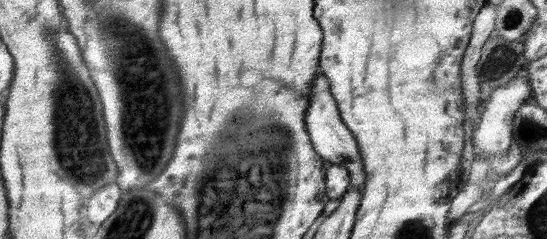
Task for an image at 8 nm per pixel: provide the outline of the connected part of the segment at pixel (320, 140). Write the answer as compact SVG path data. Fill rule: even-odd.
M321 72L312 81L312 89L310 89L308 100L310 100L310 103L308 103L308 109L306 109L304 122L306 122L306 130L308 130L310 143L314 146L314 150L322 159L344 167L349 173L350 187L362 193L367 178L358 147L358 140L342 121L341 111L337 108L336 100L332 97L328 78Z

